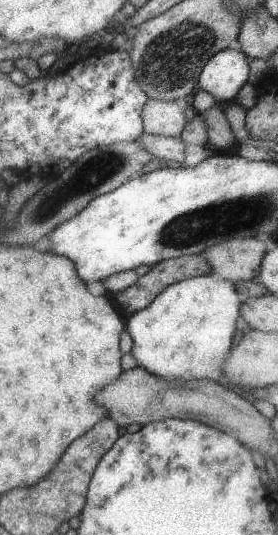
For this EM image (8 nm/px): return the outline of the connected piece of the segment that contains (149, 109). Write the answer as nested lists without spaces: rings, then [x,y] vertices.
[[[150,99],[144,109],[144,134],[180,137],[186,128],[186,116],[179,102]]]

